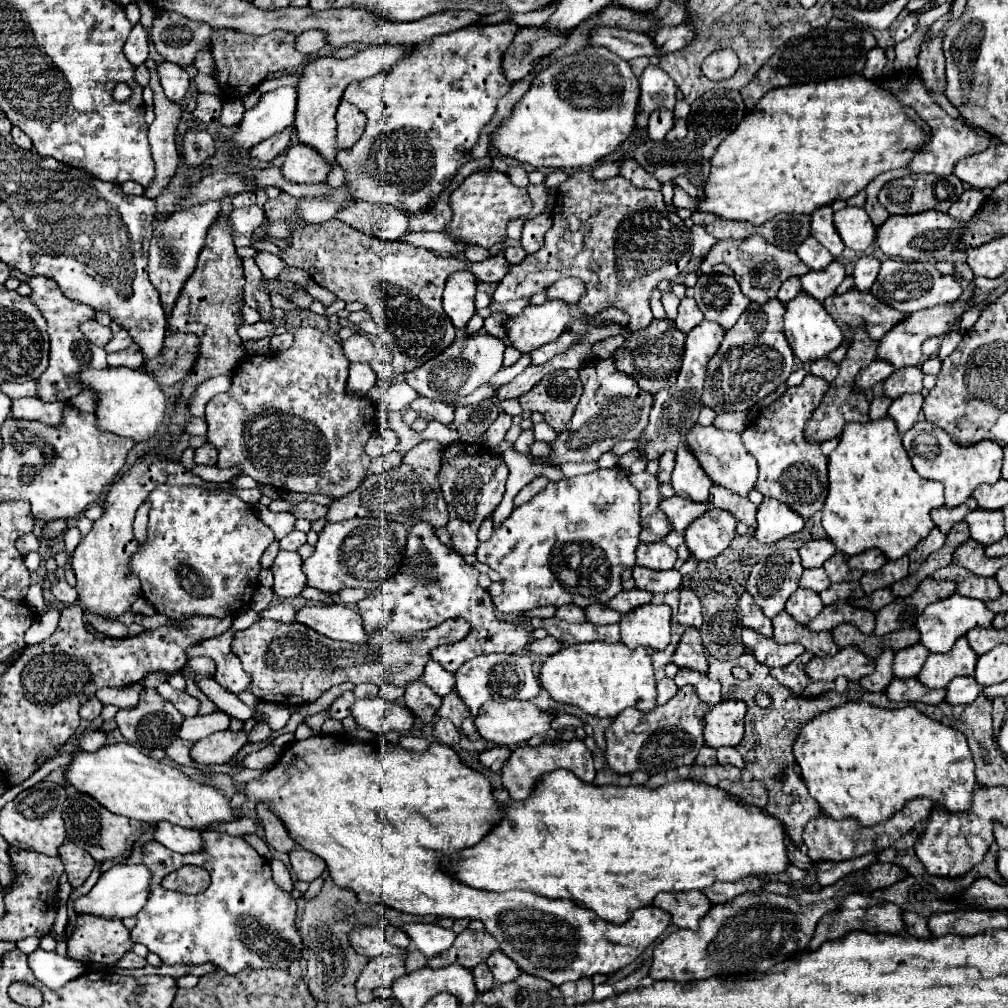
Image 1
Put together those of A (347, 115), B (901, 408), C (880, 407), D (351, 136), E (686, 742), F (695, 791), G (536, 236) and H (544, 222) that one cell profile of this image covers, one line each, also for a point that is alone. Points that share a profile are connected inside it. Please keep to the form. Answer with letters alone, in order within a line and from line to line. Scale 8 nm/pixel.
A D
B
C
E
F
G H

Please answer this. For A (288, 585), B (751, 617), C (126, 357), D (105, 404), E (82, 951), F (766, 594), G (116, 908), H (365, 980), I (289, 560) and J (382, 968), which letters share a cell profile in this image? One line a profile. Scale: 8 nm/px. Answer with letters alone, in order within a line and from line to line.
A I
B
C
D
E
F
G
H J

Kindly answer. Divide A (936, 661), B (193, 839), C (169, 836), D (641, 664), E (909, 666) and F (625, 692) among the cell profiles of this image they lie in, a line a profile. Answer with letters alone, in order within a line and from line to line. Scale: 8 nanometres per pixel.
A
B C
D F
E

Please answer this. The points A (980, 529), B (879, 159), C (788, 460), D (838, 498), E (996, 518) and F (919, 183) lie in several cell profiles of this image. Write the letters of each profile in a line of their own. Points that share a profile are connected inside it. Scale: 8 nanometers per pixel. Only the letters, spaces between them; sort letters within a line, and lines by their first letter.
A E
B
C
D
F

